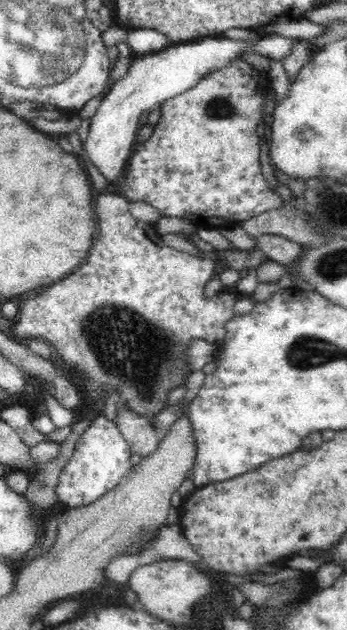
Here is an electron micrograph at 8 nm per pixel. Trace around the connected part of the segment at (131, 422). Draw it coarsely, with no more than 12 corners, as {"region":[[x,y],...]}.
{"region":[[119,403],[115,424],[132,454],[147,457],[161,434]]}

